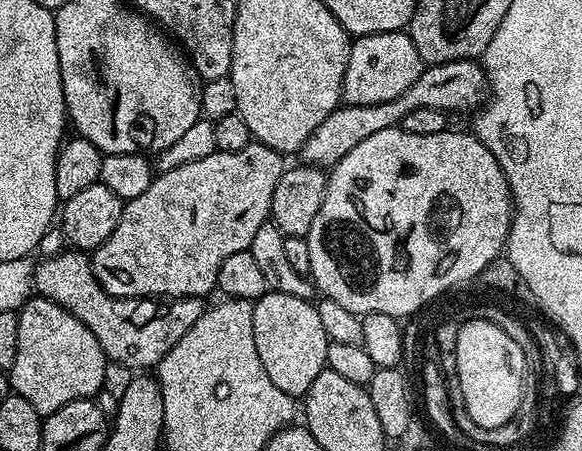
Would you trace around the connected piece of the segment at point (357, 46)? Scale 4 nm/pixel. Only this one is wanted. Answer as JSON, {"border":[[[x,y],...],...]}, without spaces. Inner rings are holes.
{"border":[[[406,30],[355,37],[350,43],[348,64],[344,68],[342,102],[348,106],[367,106],[396,100],[400,92],[408,92],[408,88],[420,80],[423,69],[420,52],[416,52],[416,44],[412,44]]]}

